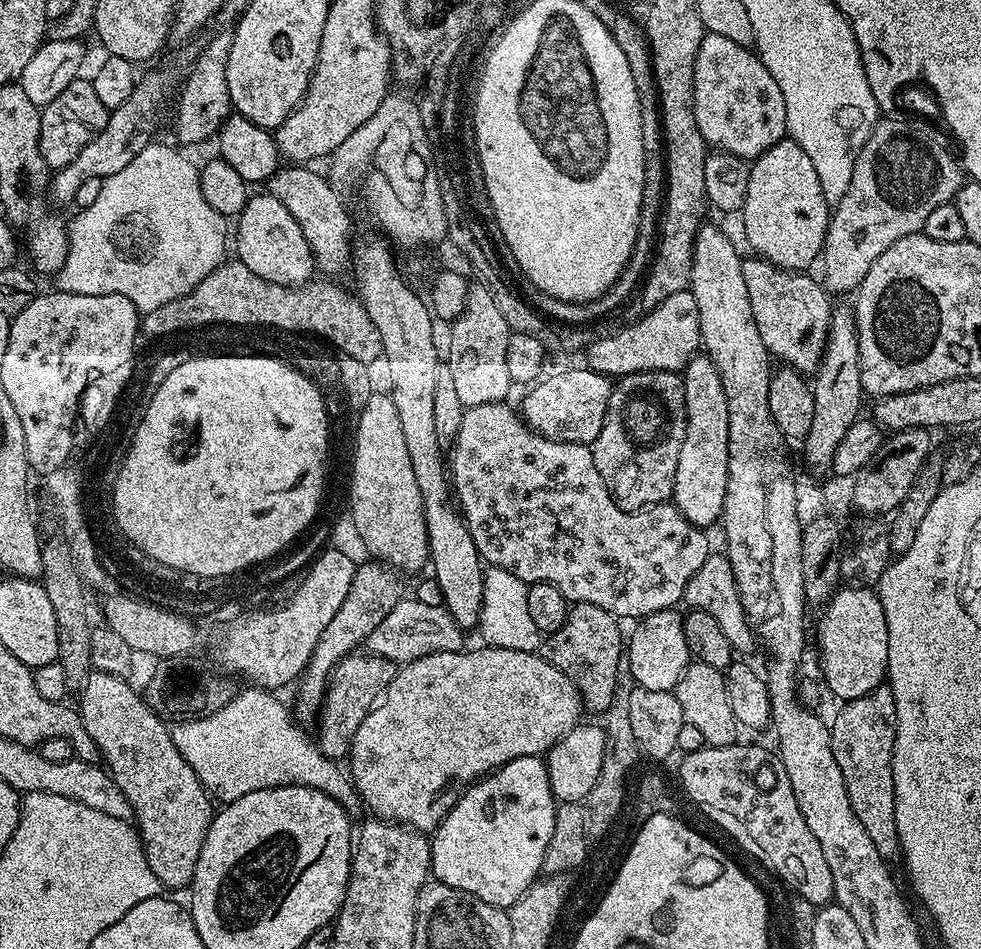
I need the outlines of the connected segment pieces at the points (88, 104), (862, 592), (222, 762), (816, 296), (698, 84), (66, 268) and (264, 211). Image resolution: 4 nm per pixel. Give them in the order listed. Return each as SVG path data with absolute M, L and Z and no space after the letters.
M77 78L54 98L54 102L43 105L40 113L40 153L49 170L65 168L96 135L104 129L108 121L109 109L102 106L94 91L91 79Z
M868 586L848 587L852 588L841 587L823 605L816 624L823 683L844 702L881 687L888 671L888 627L879 595Z
M255 686L245 689L245 692L244 689L237 691L235 698L222 710L201 716L204 724L198 718L183 721L182 758L190 762L209 797L227 802L242 798L242 794L250 794L259 788L301 784L334 798L344 807L349 820L359 821L366 809L364 801L356 792L356 785L352 783L351 775L345 769L343 772L337 761L327 760L320 753L319 747L309 736L307 738L293 715L284 709L283 702L276 697L279 695Z
M751 258L752 260L745 259L742 263L742 278L746 278L746 290L750 296L750 310L754 310L754 322L758 326L758 334L762 334L762 342L766 346L769 357L780 359L781 365L787 366L801 374L815 373L816 369L820 367L820 363L824 358L824 347L828 344L828 330L830 322L832 321L832 310L834 307L833 301L830 302L829 293L822 287L819 279L811 280L808 274L800 270L789 270L786 268L777 268L775 264L763 258Z
M707 33L694 58L694 118L709 149L729 152L749 162L785 139L786 102L774 74L752 48L738 46L722 34Z
M153 142L148 144L142 154L138 154L138 158L134 158L134 162L127 164L123 170L118 170L118 174L107 176L102 186L102 190L98 193L98 198L91 206L79 209L72 220L72 225L66 228L66 244L68 240L68 253L64 256L64 264L59 265L58 271L55 273L55 287L62 292L70 294L86 294L87 296L97 296L98 294L122 294L122 298L130 298L130 302L134 302L137 312L143 314L145 312L153 312L158 310L158 306L166 306L171 300L177 300L179 296L184 296L194 286L198 286L198 282L202 282L208 274L215 270L220 264L225 263L224 256L224 224L225 217L220 216L214 210L214 206L210 206L210 202L206 202L203 197L202 186L200 185L200 168L192 165L184 156L179 156L172 148L167 148L164 144Z
M267 194L253 195L248 205L241 210L235 224L235 255L243 264L250 266L258 278L266 278L266 282L278 282L285 286L303 286L313 279L312 271L315 273L318 265L310 242L294 214L290 214L290 210L286 210L278 198Z

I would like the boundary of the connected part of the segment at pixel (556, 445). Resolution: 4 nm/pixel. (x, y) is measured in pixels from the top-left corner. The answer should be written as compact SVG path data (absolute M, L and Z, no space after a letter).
M501 402L495 406L485 406L471 409L470 414L465 415L460 424L460 430L454 438L456 444L452 448L452 457L446 460L446 468L450 473L450 484L454 489L455 499L458 501L459 511L462 513L463 521L470 530L470 538L474 542L477 554L485 565L493 568L501 568L510 574L514 574L525 584L549 584L558 586L562 594L570 602L577 604L593 604L602 606L602 610L612 613L617 618L624 616L636 616L643 618L661 612L667 608L675 609L684 599L684 591L690 582L690 578L698 572L702 562L710 555L708 548L708 535L705 529L697 528L677 510L676 505L671 502L654 504L647 510L638 512L625 512L619 508L612 499L609 481L596 469L597 457L592 455L592 449L586 444L576 444L570 441L552 440L550 437L541 436L533 431L525 423L523 416L517 409L511 408L508 402Z

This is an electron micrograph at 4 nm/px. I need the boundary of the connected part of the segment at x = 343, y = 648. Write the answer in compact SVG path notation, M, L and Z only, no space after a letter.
M366 560L366 563L362 562L357 567L350 593L342 602L338 613L334 614L333 621L326 626L326 630L322 630L322 638L318 638L318 644L314 646L314 652L310 654L310 660L299 677L300 693L296 696L294 712L301 721L308 720L311 716L313 719L319 713L324 693L328 690L328 681L332 678L332 669L338 666L338 662L342 662L342 658L353 655L359 649L356 647L359 644L361 647L368 636L378 630L382 619L404 598L399 576L401 575L393 567L377 560Z

